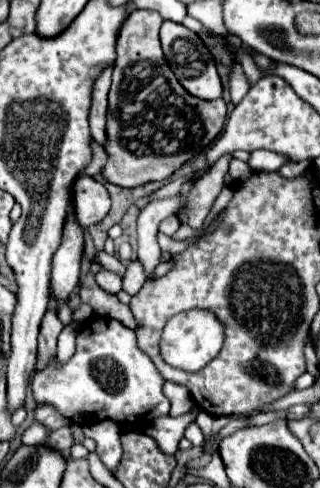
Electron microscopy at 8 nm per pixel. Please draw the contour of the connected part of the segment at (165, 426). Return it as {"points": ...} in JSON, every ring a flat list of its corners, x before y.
{"points":[[188,412,182,416,160,416,150,424,150,436,158,442,160,450,166,454,176,454,178,442,184,436,186,426,196,422,196,412]]}

